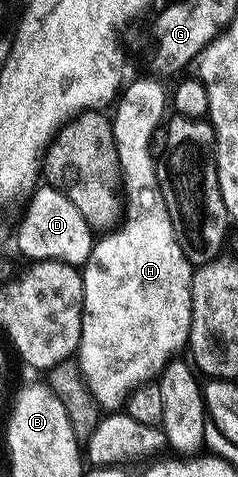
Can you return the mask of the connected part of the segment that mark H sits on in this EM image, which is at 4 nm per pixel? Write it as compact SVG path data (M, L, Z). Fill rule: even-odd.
M144 75L141 81L129 80L123 86L122 92L119 94L118 100L115 102L114 110L116 114L111 114L110 120L112 123L112 130L114 131L114 143L118 151L118 161L120 163L120 177L122 180L122 205L125 211L122 215L122 224L103 234L104 237L95 242L88 256L88 261L83 265L82 272L84 274L84 314L82 315L82 331L80 332L80 348L78 350L78 364L80 366L80 373L84 377L84 382L88 385L90 395L94 395L96 404L100 406L101 410L116 411L127 402L129 395L131 395L139 385L147 385L155 382L159 378L160 373L166 368L177 355L185 352L188 344L188 332L190 331L190 319L192 318L192 275L194 267L186 259L186 255L182 255L182 247L178 247L178 243L174 239L174 227L170 223L170 211L168 206L170 204L169 198L164 198L165 186L159 179L157 173L157 158L152 157L152 132L156 128L161 128L162 122L165 120L164 108L169 108L170 97L164 94L164 89L159 80L153 79L151 76Z

